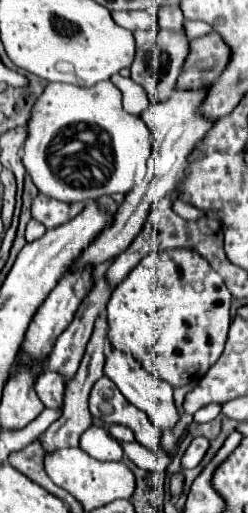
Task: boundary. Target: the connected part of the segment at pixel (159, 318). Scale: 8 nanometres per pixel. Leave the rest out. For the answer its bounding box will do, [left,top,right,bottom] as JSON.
[107,248,231,388]

